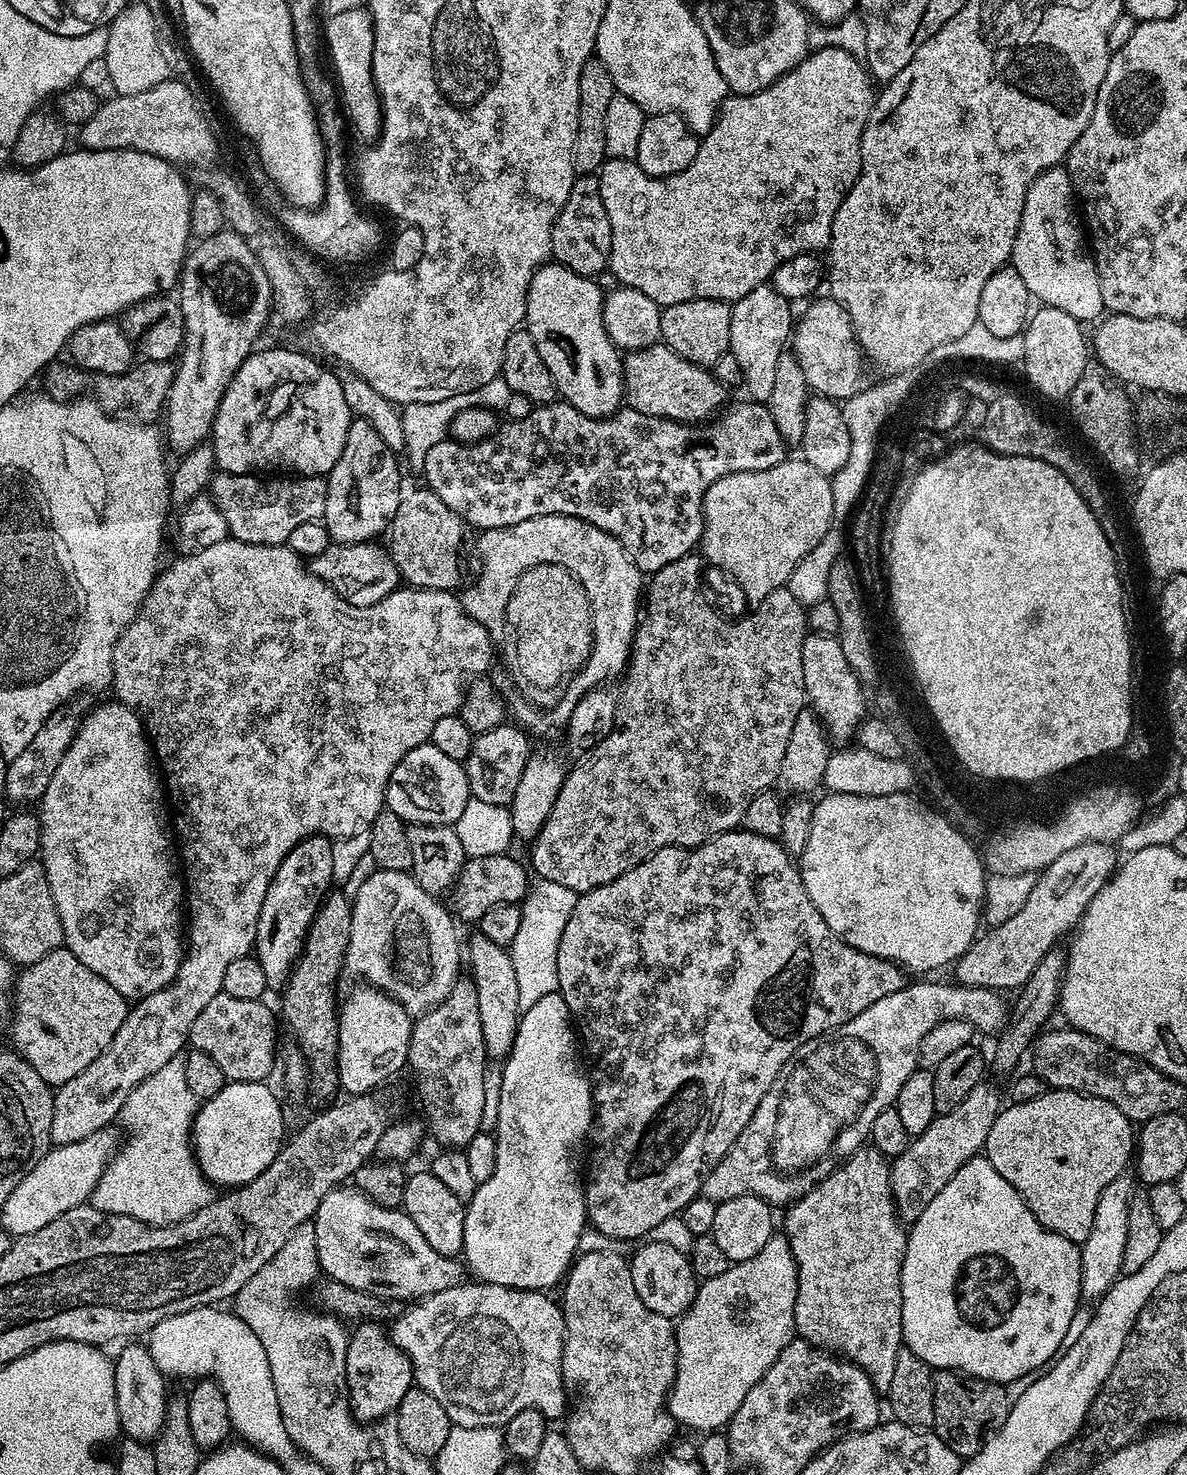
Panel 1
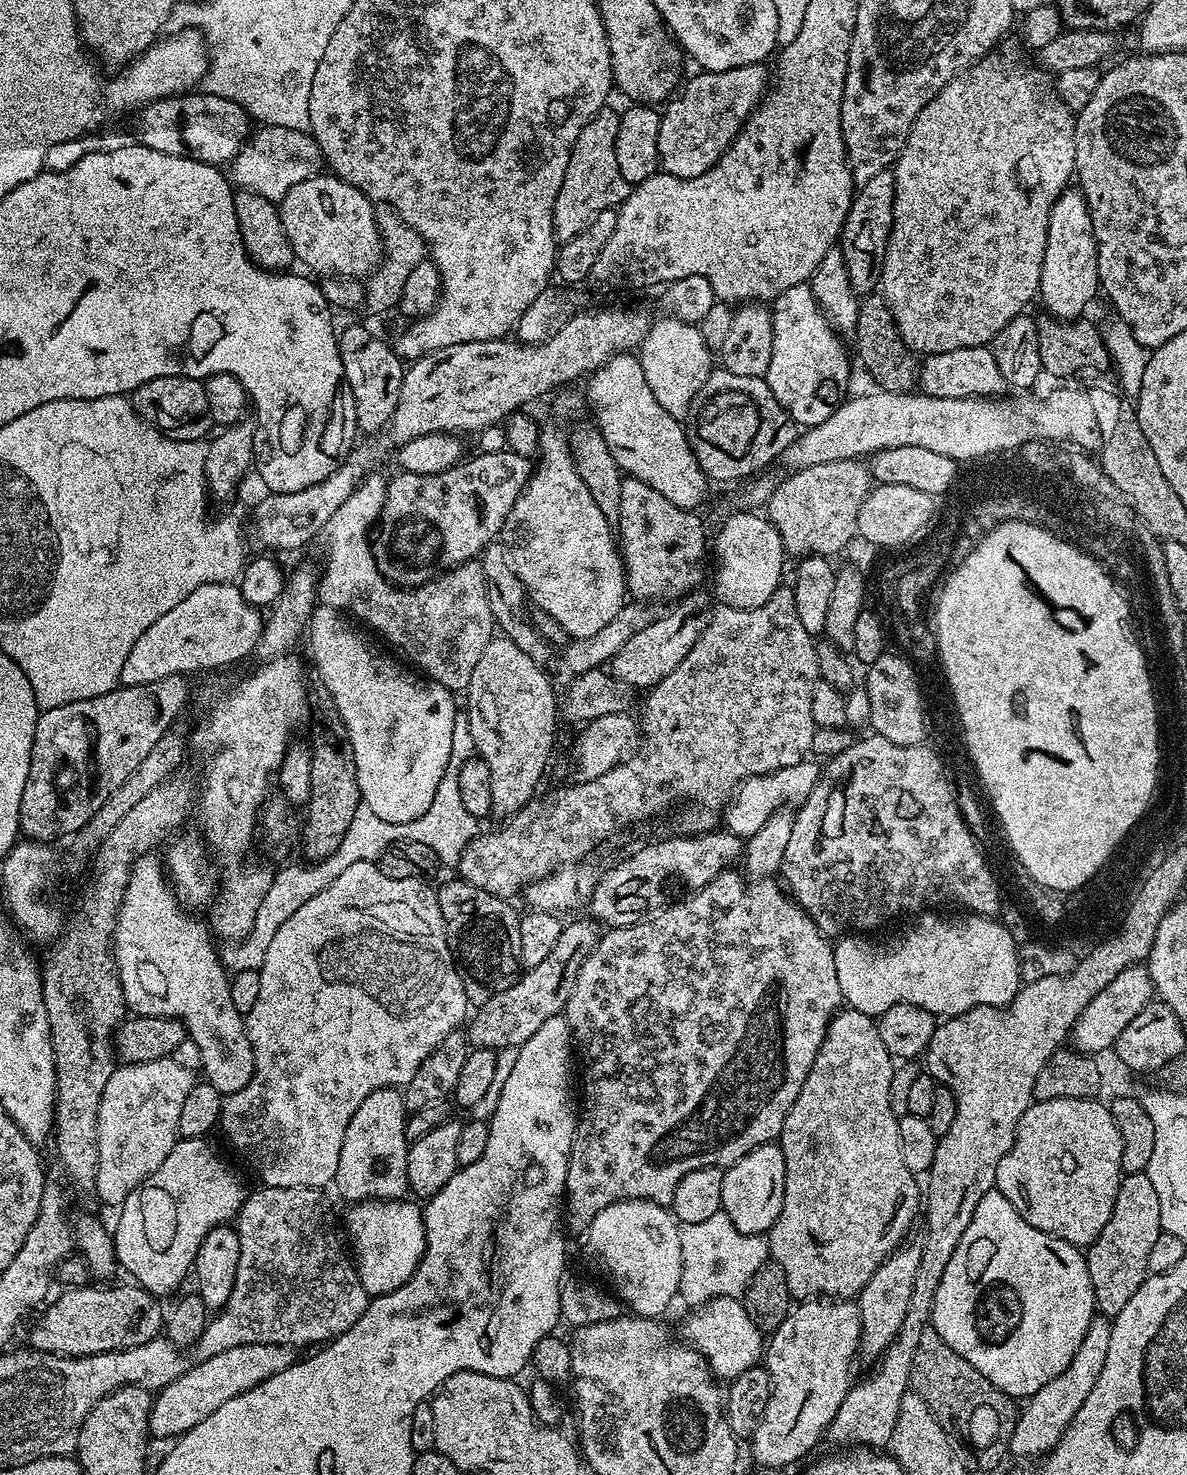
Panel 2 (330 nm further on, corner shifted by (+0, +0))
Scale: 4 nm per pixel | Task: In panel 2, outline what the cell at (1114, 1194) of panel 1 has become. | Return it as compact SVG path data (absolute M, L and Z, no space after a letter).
M1104 1316L1095 1317L1088 1328L1087 1336L1083 1339L1082 1346L1075 1352L1071 1364L1052 1379L1050 1383L1042 1386L1041 1390L1027 1399L1027 1404L1021 1409L1016 1419L1014 1434L1009 1440L1009 1451L1016 1456L1036 1456L1046 1454L1061 1438L1061 1434L1068 1428L1074 1414L1081 1409L1082 1402L1089 1397L1090 1390L1094 1388L1106 1362L1109 1353L1110 1334L1112 1333L1111 1321Z

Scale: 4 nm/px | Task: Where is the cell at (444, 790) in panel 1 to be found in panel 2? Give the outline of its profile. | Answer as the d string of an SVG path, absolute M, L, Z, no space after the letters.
M318 606L308 619L306 644L308 640L312 660L320 674L319 683L330 690L334 706L346 726L346 734L350 734L363 807L374 810L374 814L386 822L414 822L414 818L422 818L422 814L430 810L434 794L438 794L438 782L442 782L444 773L449 771L452 764L454 718L458 715L457 697L436 680L429 680L415 671L407 672L394 657L379 652L348 623L349 617L337 609Z

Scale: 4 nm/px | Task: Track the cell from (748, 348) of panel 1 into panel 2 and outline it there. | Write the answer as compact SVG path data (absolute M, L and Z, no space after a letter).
M808 284L790 286L790 290L786 290L771 301L770 311L774 332L774 348L770 350L770 366L766 377L770 390L797 425L811 426L824 422L826 418L830 418L830 414L834 414L834 410L849 391L848 379L852 376L852 368L848 365L848 352L844 349L845 341L820 313L820 307L817 306Z

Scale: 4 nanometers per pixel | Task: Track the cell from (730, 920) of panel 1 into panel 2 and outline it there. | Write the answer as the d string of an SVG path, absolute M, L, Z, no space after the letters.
M732 871L721 872L704 888L695 889L691 894L685 895L683 898L659 909L655 914L641 919L644 920L641 924L629 923L627 926L616 926L605 931L596 944L596 949L590 955L584 957L584 961L580 963L578 978L574 982L574 990L570 994L568 1005L563 1010L563 1015L568 1021L568 1027L572 1030L572 1039L578 1049L579 1059L580 1056L584 1059L584 1109L581 1107L578 1112L576 1137L572 1139L572 1153L568 1159L568 1173L564 1183L566 1189L566 1224L569 1229L572 1227L574 1231L583 1233L588 1225L592 1223L592 1219L602 1209L611 1204L617 1204L619 1200L649 1200L655 1204L671 1205L672 1195L678 1186L678 1182L682 1178L686 1178L686 1174L690 1174L690 1170L698 1170L699 1168L725 1169L734 1162L738 1162L738 1158L750 1154L750 1150L754 1150L759 1144L773 1143L779 1137L782 1126L786 1122L786 1114L790 1110L790 1106L794 1106L794 1098L798 1098L798 1090L802 1090L802 1082L806 1082L806 1078L810 1074L810 1066L814 1066L814 1058L822 1046L824 1035L828 1032L828 1023L831 1022L832 1017L837 1012L841 1011L842 999L838 986L838 975L834 966L833 945L830 943L829 937L825 936L818 925L808 917L805 908L800 907L779 883L777 883L778 885L775 884L775 879L746 883L745 877L740 872L738 874Z

